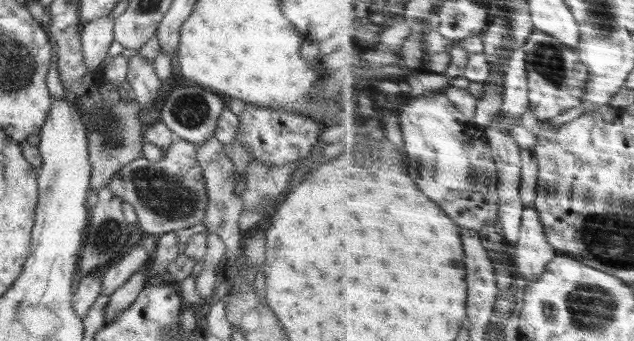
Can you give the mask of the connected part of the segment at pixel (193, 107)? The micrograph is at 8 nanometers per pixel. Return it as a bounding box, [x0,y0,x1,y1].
[160,86,225,146]

